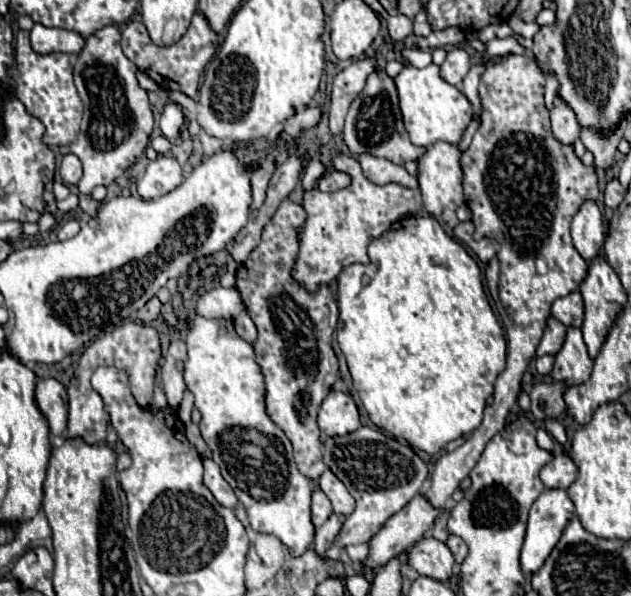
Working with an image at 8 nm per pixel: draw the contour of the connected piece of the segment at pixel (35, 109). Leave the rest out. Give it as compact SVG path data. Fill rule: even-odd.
M20 31L16 35L16 65L20 75L16 77L16 95L26 105L26 109L36 115L46 125L44 141L48 145L66 145L76 141L76 133L82 119L82 99L74 87L72 79L72 63L66 53L50 53L38 55L30 47L28 31Z

